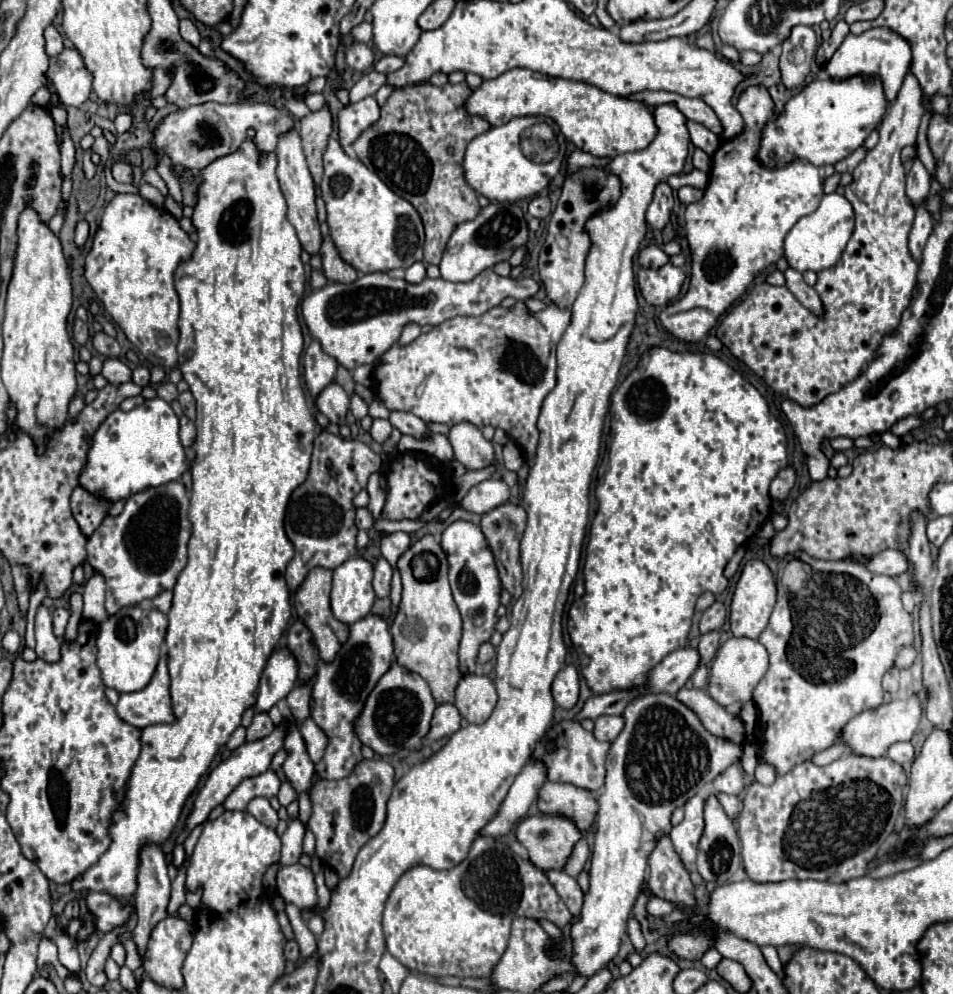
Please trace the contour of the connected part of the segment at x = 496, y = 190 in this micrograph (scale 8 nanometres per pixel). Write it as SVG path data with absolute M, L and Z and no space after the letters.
M542 116L512 118L508 124L490 128L488 132L476 136L468 144L462 168L464 168L466 182L470 184L470 188L476 194L482 194L492 202L518 202L518 200L536 196L540 190L544 190L550 184L550 180L558 174L558 170L564 162L564 156L566 156L564 148L560 148L560 152L550 162L544 162L544 164L536 164L536 162L528 160L520 148L520 134L538 122L552 124L552 120L542 118Z

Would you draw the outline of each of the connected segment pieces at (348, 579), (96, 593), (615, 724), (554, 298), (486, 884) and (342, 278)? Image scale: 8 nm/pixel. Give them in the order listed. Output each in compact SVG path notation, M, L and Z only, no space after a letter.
M362 556L350 558L334 570L332 612L344 624L354 624L370 614L376 594L372 588L374 568Z
M94 572L86 582L84 582L84 618L92 622L102 622L106 620L106 610L104 610L104 592L106 592L106 582L102 574Z
M600 716L596 718L596 728L594 728L594 736L598 740L606 740L612 742L624 728L624 718L622 716Z
M584 168L572 174L564 186L554 214L548 222L548 236L540 250L538 268L546 296L558 308L570 308L584 284L584 262L590 250L590 238L584 232L584 222L598 210L606 210L620 196L620 180L604 168Z
M478 836L472 842L472 852L464 862L450 870L434 870L428 866L414 866L402 874L386 900L384 936L388 952L398 958L408 970L426 976L456 976L456 978L488 978L494 964L506 950L510 938L510 924L518 916L546 918L558 928L570 922L570 912L548 878L532 862L522 860L506 844L490 836Z
M330 236L324 238L324 242L322 242L320 258L322 258L322 272L328 278L328 282L352 284L358 278L358 272L340 258L340 254L334 248L334 242L332 242Z

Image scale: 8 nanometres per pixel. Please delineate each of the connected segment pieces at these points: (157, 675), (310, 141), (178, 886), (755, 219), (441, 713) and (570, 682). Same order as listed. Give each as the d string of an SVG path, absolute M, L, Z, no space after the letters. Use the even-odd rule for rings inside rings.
M162 654L150 684L138 692L120 694L116 710L124 722L136 728L176 720L170 704L170 678L168 678L166 654Z
M326 106L322 110L312 112L306 118L298 120L308 170L312 174L316 186L320 184L320 178L324 172L322 170L322 154L326 150L326 142L328 142L328 136L332 132L332 126L334 126L334 122L332 122L332 116L330 116Z
M185 859L184 864L178 868L178 876L172 882L172 896L170 896L170 904L168 904L168 914L174 914L178 910L178 906L182 906L186 902L185 879L186 870L190 864L190 859Z
M748 86L736 104L738 112L744 116L744 130L730 138L722 140L712 156L712 170L708 178L708 186L704 190L702 200L686 206L686 239L690 250L689 260L691 265L690 282L687 293L666 306L662 312L662 326L672 332L676 338L686 342L700 342L718 322L722 312L726 312L750 286L754 276L762 274L770 264L774 264L784 254L784 238L790 228L802 218L814 212L824 196L822 180L818 168L804 160L792 160L786 166L768 168L760 162L760 138L762 128L768 120L774 118L774 100L764 86ZM708 254L724 254L724 278L712 280L708 270L703 270L704 260Z
M438 704L434 710L430 732L426 734L426 738L440 740L444 736L454 734L456 730L460 730L460 720L462 720L460 712L454 704Z
M564 666L554 682L552 682L552 696L560 708L572 708L578 702L578 672L574 666Z

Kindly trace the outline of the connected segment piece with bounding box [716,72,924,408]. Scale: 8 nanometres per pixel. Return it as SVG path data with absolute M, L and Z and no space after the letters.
M908 72L904 76L896 100L890 102L886 116L880 124L880 142L872 150L868 150L866 158L852 172L854 180L850 186L846 186L844 196L850 200L856 212L856 228L838 264L818 272L818 280L814 284L826 310L824 316L816 318L792 296L786 286L772 286L764 282L754 286L754 290L742 302L738 302L716 328L716 336L738 360L742 360L760 378L764 378L772 390L786 396L788 400L798 402L800 406L816 406L828 394L838 392L844 384L856 380L876 358L876 350L882 344L882 338L894 334L900 324L902 312L910 306L920 266L908 250L908 234L914 220L914 206L904 190L906 174L900 162L900 150L908 144L916 144L920 118L924 114L922 100L924 92L918 84L918 78Z

